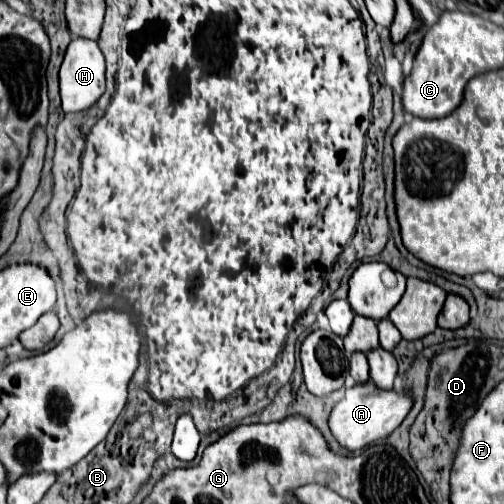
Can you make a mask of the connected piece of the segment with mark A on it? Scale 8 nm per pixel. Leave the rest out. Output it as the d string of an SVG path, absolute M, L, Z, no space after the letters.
M373 383L355 385L345 391L345 397L329 413L329 429L341 447L345 447L347 451L357 451L379 439L389 437L407 417L411 405L413 401L405 393L383 391L377 389Z

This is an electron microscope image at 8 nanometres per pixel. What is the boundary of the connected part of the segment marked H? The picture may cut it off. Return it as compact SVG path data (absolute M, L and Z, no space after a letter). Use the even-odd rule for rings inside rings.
M75 37L65 53L61 71L61 101L63 101L63 111L65 113L77 113L83 109L89 109L105 91L105 57L101 49L97 47L95 41L89 41L85 37Z

